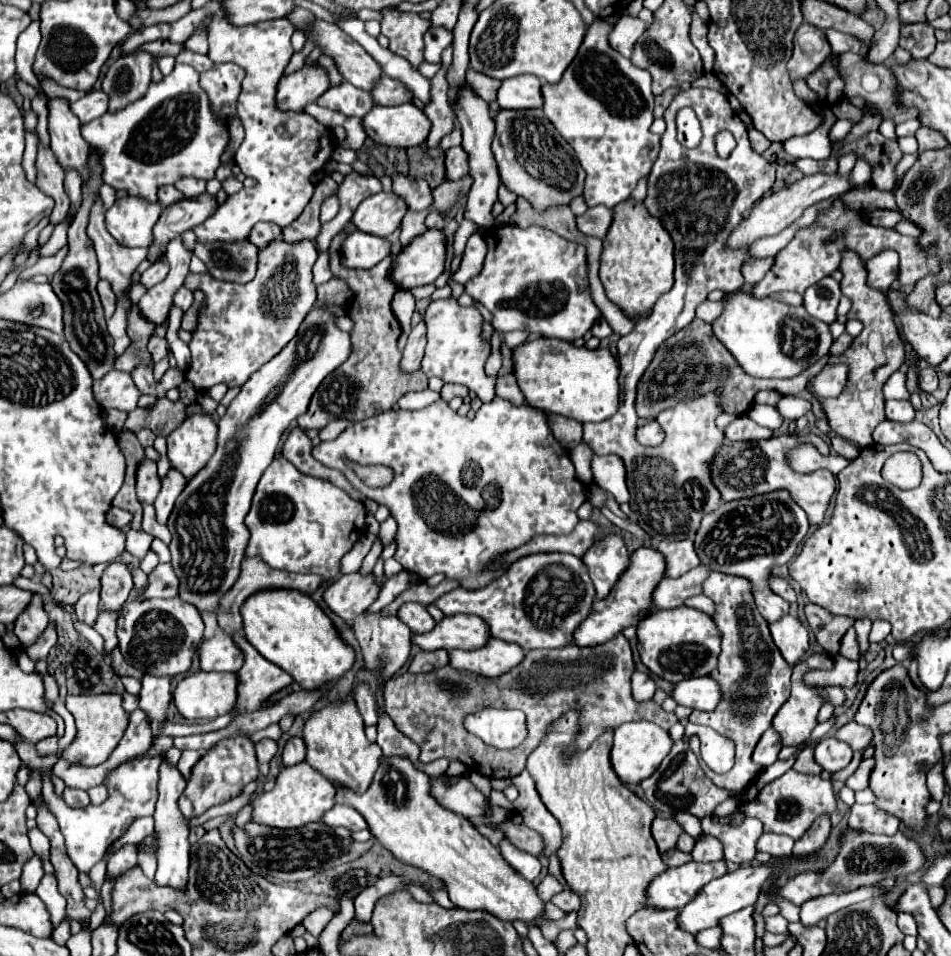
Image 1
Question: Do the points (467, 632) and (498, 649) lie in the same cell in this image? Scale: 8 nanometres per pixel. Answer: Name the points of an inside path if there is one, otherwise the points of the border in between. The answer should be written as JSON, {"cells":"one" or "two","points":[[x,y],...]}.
{"cells":"two","points":[[449,652],[453,649],[480,649],[481,647],[485,646],[485,643],[488,643],[488,640],[492,636]]}

